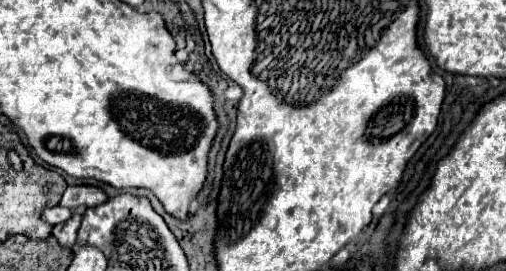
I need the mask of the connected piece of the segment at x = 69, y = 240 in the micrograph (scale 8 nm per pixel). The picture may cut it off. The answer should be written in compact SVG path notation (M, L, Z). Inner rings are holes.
M74 213L74 217L66 223L66 225L54 225L52 235L58 239L58 243L66 249L72 249L76 245L76 233L78 233L78 225L80 225L80 217L78 213Z

